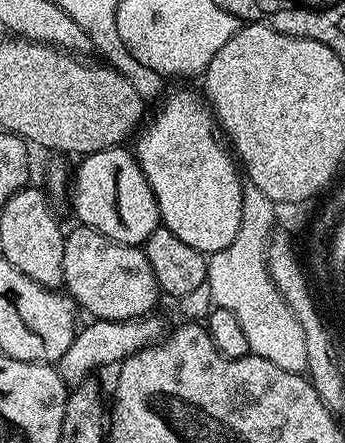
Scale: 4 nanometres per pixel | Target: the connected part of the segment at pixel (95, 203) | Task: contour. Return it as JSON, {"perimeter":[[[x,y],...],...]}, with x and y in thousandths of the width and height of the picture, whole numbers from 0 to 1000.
{"perimeter":[[[371,332],[301,334],[232,354],[223,400],[206,406],[212,479],[249,515],[270,515],[330,551],[417,553],[420,540],[467,506],[455,449]]]}

